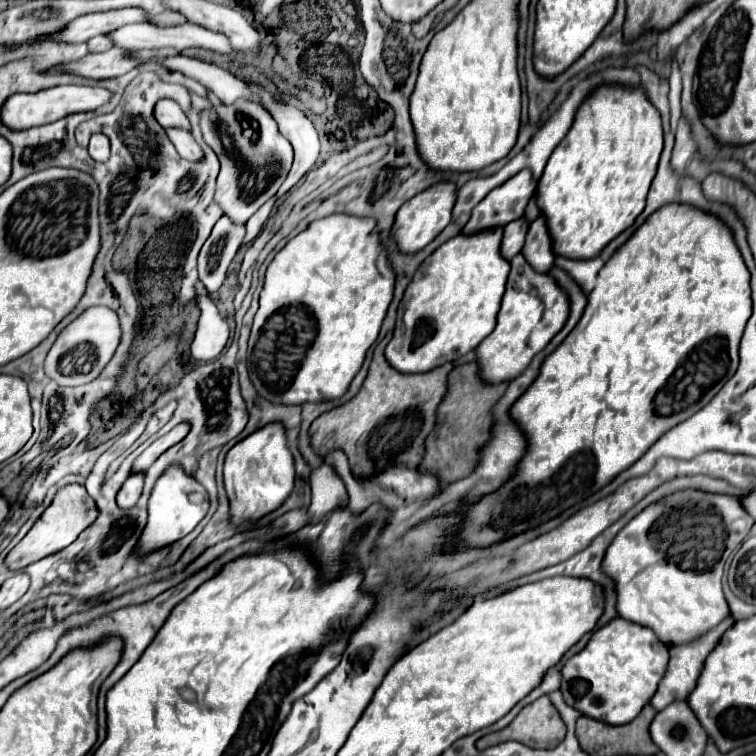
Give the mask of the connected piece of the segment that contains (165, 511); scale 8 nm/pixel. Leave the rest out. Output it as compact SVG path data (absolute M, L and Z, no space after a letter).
M170 466L156 482L150 502L148 502L148 524L140 536L140 544L138 550L140 554L158 550L162 546L168 546L180 538L184 538L186 534L190 534L196 524L206 516L210 508L210 500L208 500L208 492L206 488L192 476L186 474L186 470L182 470L182 466Z

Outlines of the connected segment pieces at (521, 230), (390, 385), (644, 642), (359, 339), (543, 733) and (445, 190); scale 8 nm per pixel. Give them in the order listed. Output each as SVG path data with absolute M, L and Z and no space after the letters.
M522 216L518 222L510 222L510 226L504 226L504 238L502 238L502 256L506 260L512 260L524 246L524 238L528 232L528 220Z
M390 334L376 346L360 392L350 402L324 412L310 426L316 452L326 456L332 448L342 448L358 478L374 478L394 462L408 464L408 468L416 468L422 462L424 442L436 426L436 408L446 396L446 380L454 368L452 362L446 362L426 374L402 374L394 370L384 356L388 340Z
M614 618L604 628L596 630L588 646L570 658L562 668L564 700L582 714L606 722L628 724L654 696L668 666L668 646L646 628L624 618Z
M330 214L326 218L314 220L306 230L302 230L300 234L290 238L288 244L274 256L274 260L270 262L270 266L266 270L266 282L260 292L260 308L254 316L252 334L250 334L250 342L248 342L248 374L250 374L250 380L252 380L254 388L258 390L258 394L268 398L274 404L304 404L304 402L340 398L348 390L348 384L352 382L352 378L362 368L368 348L378 338L388 304L392 302L392 296L394 296L394 282L396 282L396 274L394 274L394 268L390 266L386 250L382 250L382 244L378 242L374 218L354 218L350 214Z
M548 696L538 698L520 710L520 714L502 732L486 734L478 740L478 748L484 750L498 742L516 740L530 748L554 748L566 736L566 724L562 722L556 706L548 702Z
M438 182L438 184L430 186L430 190L422 190L422 194L416 194L414 198L410 198L410 202L406 202L398 210L396 222L392 228L400 250L412 254L412 252L422 250L426 244L430 244L450 224L454 202L456 202L456 184L454 182Z

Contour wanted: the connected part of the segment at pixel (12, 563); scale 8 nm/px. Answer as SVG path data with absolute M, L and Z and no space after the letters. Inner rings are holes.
M68 484L58 490L52 504L44 510L44 514L36 520L36 524L30 528L30 532L8 552L6 566L10 570L22 570L26 564L32 564L44 556L50 556L54 552L64 550L68 544L72 544L80 532L84 532L94 520L98 518L98 508L94 506L94 500L86 494L86 488L82 484Z

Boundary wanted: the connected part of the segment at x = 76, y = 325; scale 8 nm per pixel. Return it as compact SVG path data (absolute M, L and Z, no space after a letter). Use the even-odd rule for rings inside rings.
M94 306L94 308L88 308L84 314L80 314L74 322L70 322L58 336L58 340L54 342L54 346L50 348L48 356L46 356L46 362L44 362L44 372L48 378L56 380L60 386L78 386L78 384L88 384L92 382L94 378L98 378L98 374L104 370L104 366L110 362L110 358L114 356L116 348L118 348L118 342L120 342L120 322L118 322L118 314L114 314L114 310L106 308L106 306ZM80 344L88 344L92 346L92 354L94 358L86 358L84 360L84 370L72 370L72 372L62 372L58 370L60 368L60 362L64 360L66 354L70 354L72 350L76 350Z

